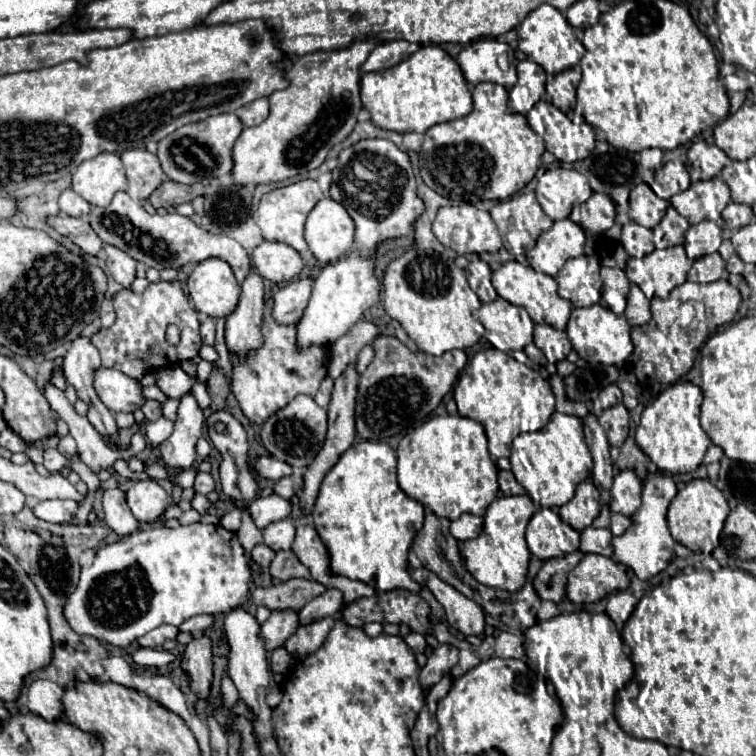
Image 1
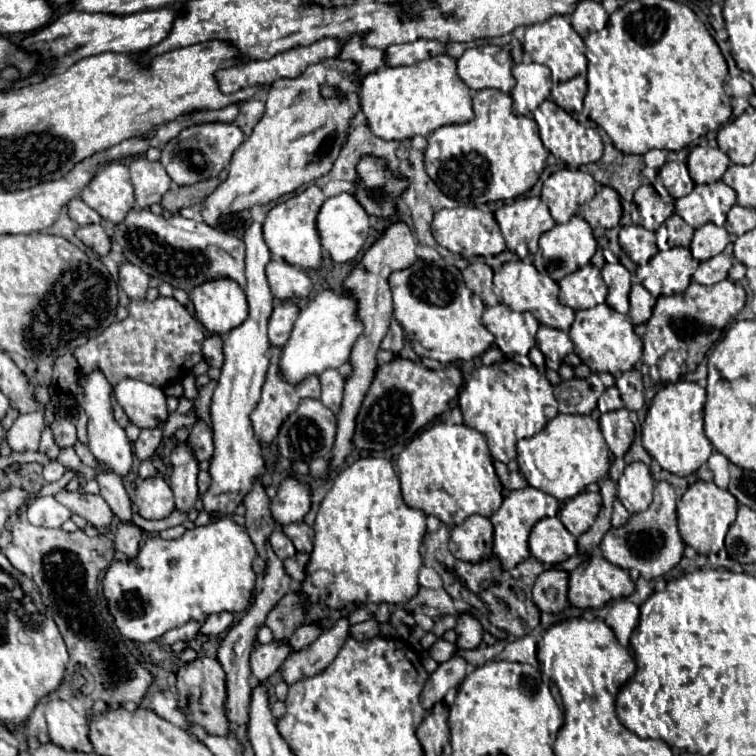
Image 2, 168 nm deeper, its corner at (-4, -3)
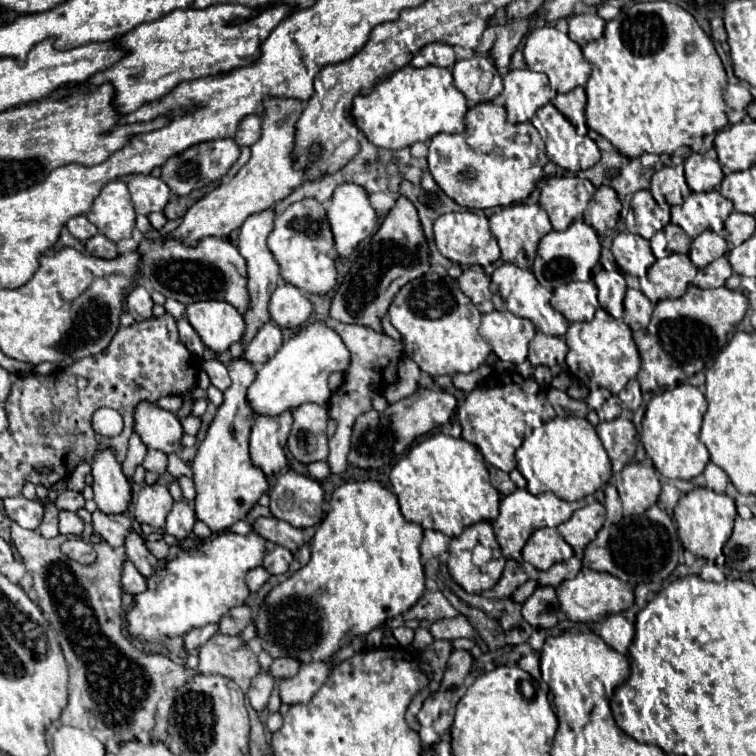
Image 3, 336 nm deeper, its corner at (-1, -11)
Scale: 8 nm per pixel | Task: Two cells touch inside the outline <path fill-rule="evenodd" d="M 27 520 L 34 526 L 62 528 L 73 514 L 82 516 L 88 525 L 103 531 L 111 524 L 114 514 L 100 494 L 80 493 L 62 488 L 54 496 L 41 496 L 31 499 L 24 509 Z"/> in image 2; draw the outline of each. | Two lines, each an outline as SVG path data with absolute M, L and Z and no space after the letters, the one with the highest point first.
M62 488L53 498L69 508L73 514L82 516L88 525L95 526L100 532L107 529L113 520L114 514L100 494L80 493Z
M52 495L31 499L24 513L34 526L54 529L62 528L62 524L73 516L73 512L60 504Z

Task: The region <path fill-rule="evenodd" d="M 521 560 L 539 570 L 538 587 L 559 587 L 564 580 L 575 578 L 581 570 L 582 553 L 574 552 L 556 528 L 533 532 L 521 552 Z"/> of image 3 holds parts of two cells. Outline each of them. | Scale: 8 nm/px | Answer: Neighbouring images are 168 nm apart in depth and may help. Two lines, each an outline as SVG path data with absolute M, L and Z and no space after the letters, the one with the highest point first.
M546 527L533 532L523 547L521 560L539 571L545 571L553 564L569 560L574 553L558 532L558 527Z
M575 552L574 556L569 558L569 560L553 564L549 570L539 571L539 578L535 580L538 583L538 587L552 586L556 588L564 580L575 578L582 567L581 559L582 553Z

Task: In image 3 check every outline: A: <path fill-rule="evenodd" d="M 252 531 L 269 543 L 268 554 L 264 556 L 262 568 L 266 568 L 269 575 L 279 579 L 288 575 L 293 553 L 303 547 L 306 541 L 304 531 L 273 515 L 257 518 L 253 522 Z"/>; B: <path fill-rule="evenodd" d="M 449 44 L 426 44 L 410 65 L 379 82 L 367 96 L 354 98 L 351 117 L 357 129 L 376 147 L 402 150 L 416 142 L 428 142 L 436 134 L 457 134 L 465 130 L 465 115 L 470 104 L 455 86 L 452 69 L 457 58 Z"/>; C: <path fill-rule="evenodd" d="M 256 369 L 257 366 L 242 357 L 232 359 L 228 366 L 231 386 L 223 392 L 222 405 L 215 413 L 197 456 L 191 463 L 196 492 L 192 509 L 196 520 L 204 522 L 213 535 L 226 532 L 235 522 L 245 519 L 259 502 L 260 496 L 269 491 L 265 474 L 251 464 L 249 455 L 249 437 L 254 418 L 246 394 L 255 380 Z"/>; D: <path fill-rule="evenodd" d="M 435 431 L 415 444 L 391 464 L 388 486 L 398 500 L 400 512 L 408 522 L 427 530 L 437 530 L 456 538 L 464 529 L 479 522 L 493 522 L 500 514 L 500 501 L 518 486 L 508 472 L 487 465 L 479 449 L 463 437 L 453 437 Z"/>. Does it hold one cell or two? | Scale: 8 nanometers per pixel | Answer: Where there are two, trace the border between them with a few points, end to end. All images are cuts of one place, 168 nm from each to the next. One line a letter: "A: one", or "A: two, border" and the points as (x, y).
A: two, border (269, 544), (282, 545), (292, 553)
B: two, border (410, 65), (422, 67), (432, 64), (450, 68)
C: one
D: two, border (487, 465), (490, 483), (502, 496)

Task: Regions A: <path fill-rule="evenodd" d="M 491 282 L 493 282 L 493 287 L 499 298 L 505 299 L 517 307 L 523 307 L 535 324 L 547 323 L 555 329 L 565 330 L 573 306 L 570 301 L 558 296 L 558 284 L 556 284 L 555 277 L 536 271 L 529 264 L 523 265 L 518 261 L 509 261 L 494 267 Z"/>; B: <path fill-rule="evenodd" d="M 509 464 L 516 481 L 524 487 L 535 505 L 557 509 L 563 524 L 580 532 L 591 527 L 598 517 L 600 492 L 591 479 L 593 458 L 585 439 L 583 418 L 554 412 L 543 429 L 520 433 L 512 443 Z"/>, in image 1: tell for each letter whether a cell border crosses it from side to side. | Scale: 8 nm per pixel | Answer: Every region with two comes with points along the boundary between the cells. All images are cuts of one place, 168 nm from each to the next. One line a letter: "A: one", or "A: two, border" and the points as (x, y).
A: one
B: two, border (590, 479), (580, 482), (575, 487), (574, 494), (557, 509)

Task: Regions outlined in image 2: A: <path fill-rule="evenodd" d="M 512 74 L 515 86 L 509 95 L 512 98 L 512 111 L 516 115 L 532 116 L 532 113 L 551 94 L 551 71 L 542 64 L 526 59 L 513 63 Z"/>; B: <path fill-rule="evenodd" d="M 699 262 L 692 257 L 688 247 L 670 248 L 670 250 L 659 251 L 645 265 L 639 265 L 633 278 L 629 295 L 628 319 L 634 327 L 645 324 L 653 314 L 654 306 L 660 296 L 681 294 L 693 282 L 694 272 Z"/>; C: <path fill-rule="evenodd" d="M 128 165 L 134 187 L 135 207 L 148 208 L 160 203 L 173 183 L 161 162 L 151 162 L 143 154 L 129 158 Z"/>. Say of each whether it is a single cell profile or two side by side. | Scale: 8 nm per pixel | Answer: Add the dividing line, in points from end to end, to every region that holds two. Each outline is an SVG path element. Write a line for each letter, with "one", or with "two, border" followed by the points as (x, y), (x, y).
A: one
B: two, border (634, 280), (636, 279), (657, 298)
C: one

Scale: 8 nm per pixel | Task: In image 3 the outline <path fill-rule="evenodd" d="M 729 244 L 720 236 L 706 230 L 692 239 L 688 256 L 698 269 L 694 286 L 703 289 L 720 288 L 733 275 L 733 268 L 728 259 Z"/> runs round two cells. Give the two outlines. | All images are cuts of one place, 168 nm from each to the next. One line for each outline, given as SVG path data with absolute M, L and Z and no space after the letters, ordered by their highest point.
M706 230L706 232L692 239L688 256L693 265L700 269L705 268L717 258L728 255L729 248L729 244L723 236Z
M728 255L721 256L705 266L698 269L695 279L692 280L694 286L703 289L720 288L725 285L725 281L733 275L733 268L729 262Z

